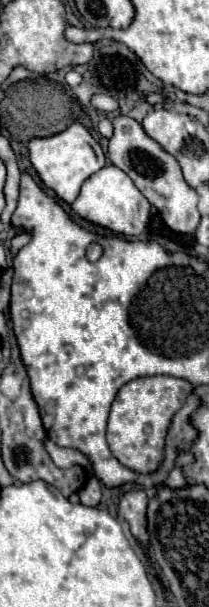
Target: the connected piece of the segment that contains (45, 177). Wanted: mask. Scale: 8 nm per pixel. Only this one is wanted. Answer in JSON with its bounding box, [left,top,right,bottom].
[28,123,106,203]

